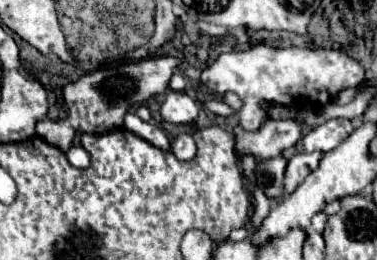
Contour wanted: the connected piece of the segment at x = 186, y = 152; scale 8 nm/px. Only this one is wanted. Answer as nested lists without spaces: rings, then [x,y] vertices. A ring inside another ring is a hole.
[[[183,133],[179,135],[175,141],[173,141],[173,155],[181,161],[189,161],[193,159],[197,153],[197,147],[195,147],[195,141],[189,133]]]

